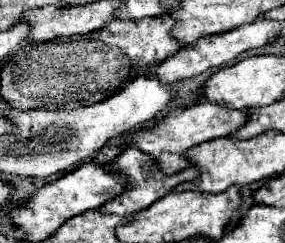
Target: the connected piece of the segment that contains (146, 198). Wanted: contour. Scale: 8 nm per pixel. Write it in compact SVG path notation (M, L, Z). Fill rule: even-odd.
M128 147L122 155L116 157L116 161L110 165L112 171L122 171L128 175L128 189L124 189L124 193L116 199L116 201L110 201L108 205L102 205L104 213L114 213L114 215L120 215L120 217L130 217L142 209L148 209L156 199L164 197L166 193L170 193L176 185L184 183L184 181L194 181L198 175L200 175L200 169L198 167L190 167L190 169L184 169L176 175L164 175L156 163L154 157L142 153L140 149L136 147Z

